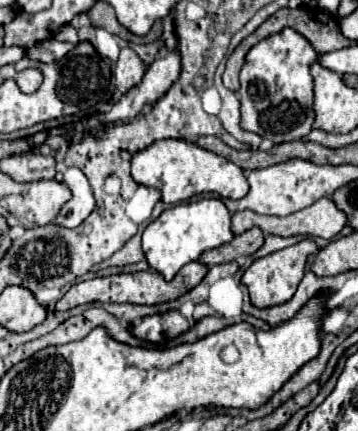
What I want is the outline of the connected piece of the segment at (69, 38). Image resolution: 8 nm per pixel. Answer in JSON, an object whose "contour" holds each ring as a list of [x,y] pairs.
{"contour":[[[65,24],[55,38],[57,38],[57,40],[63,40],[63,42],[71,42],[71,44],[77,44],[77,42],[79,42],[79,40],[77,40],[77,30],[75,30],[71,24]]]}

